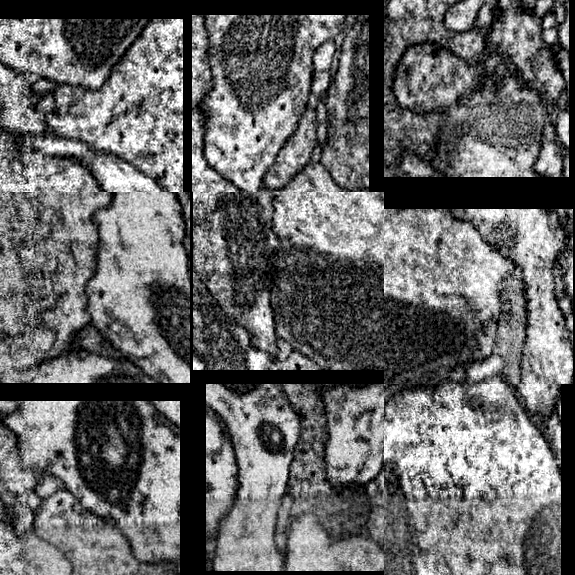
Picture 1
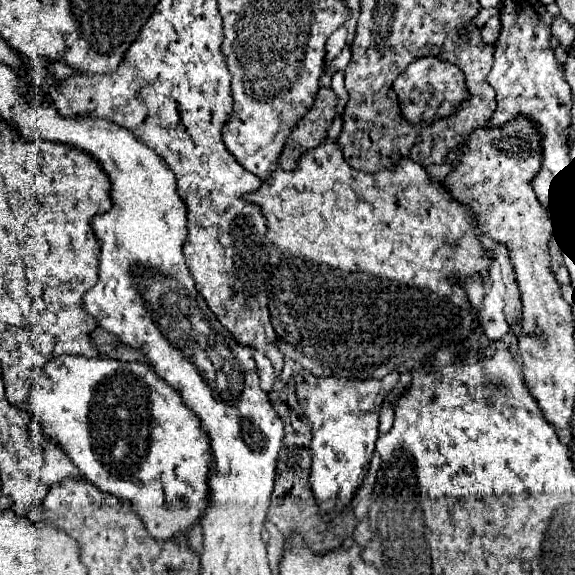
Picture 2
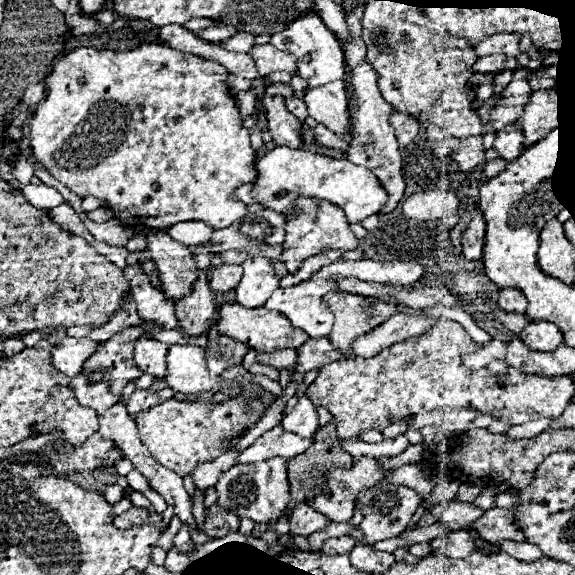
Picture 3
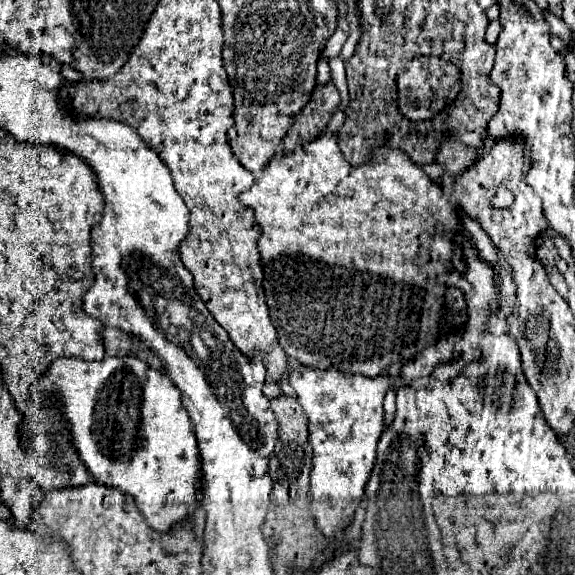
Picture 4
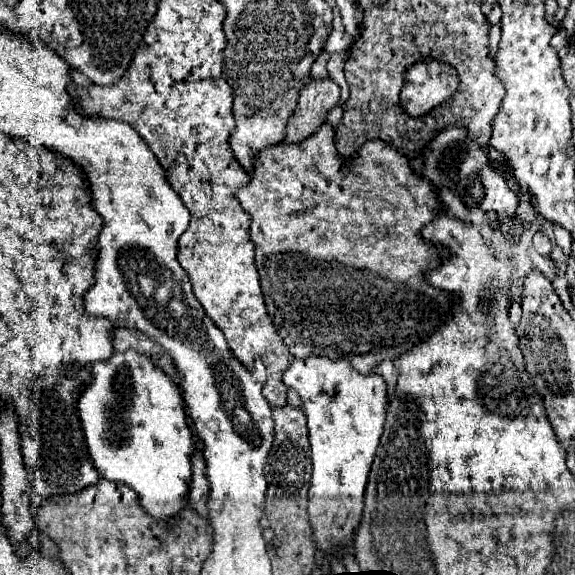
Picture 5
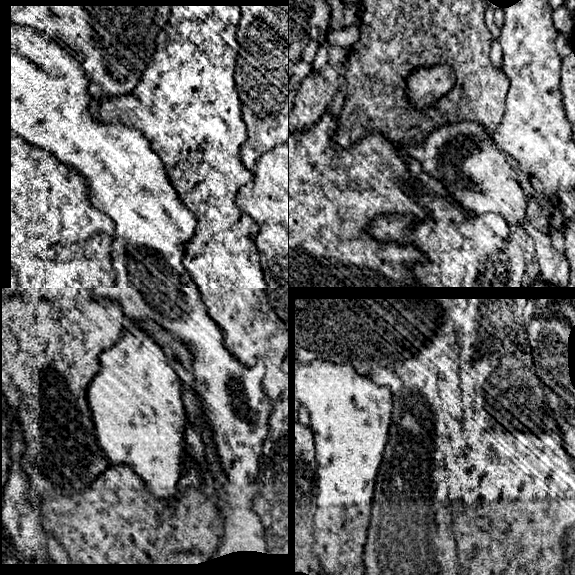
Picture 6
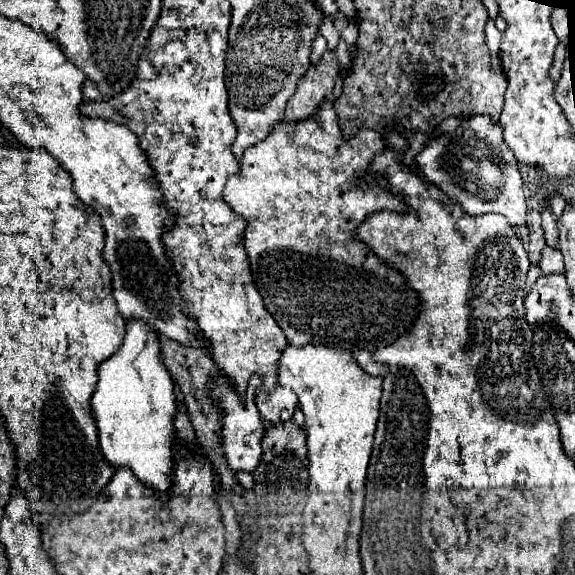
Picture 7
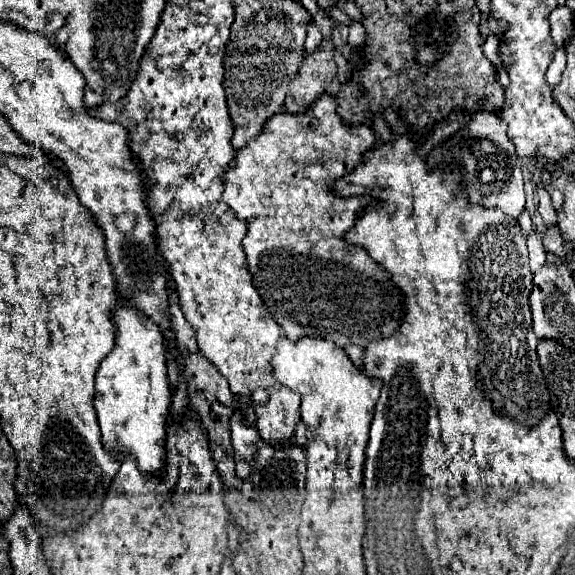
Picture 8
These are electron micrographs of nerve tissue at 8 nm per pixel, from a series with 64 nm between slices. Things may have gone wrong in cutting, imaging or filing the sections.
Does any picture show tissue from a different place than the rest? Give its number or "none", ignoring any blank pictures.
3

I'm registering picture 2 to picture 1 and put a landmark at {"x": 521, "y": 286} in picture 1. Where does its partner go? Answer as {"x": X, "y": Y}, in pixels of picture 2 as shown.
{"x": 523, "y": 269}

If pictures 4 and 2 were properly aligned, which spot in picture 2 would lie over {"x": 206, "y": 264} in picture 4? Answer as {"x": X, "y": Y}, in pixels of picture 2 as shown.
{"x": 206, "y": 264}

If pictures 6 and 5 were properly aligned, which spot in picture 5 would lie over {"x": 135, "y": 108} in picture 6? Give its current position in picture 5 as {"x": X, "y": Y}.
{"x": 125, "y": 102}

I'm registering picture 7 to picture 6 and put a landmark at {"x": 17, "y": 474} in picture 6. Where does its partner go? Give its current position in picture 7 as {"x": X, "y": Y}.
{"x": 16, "y": 486}

